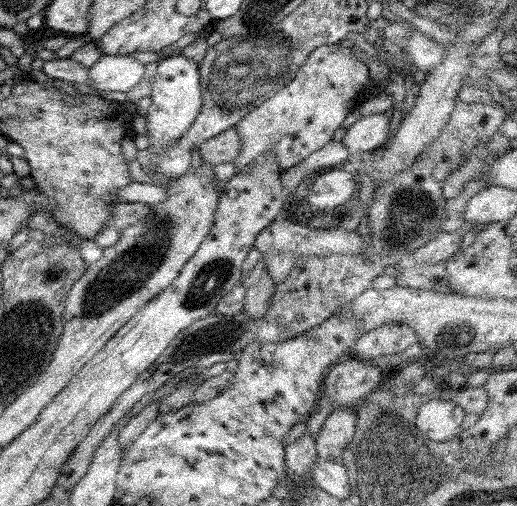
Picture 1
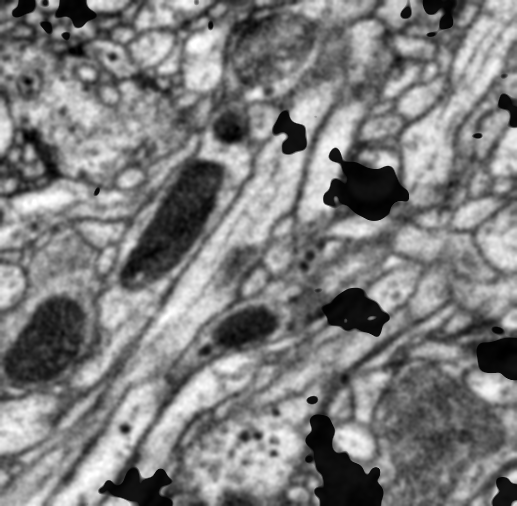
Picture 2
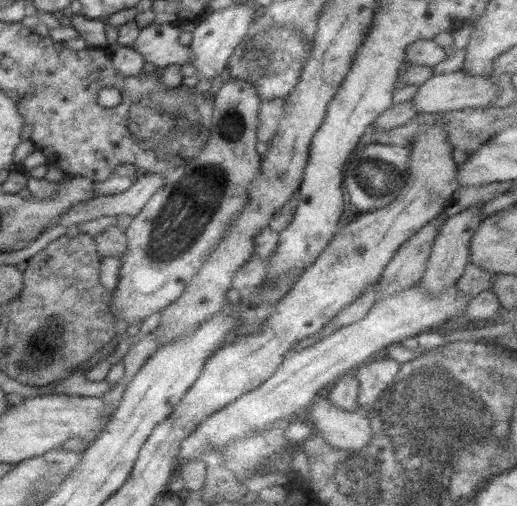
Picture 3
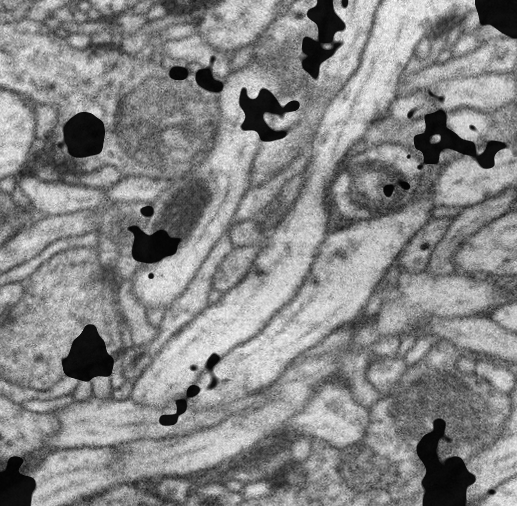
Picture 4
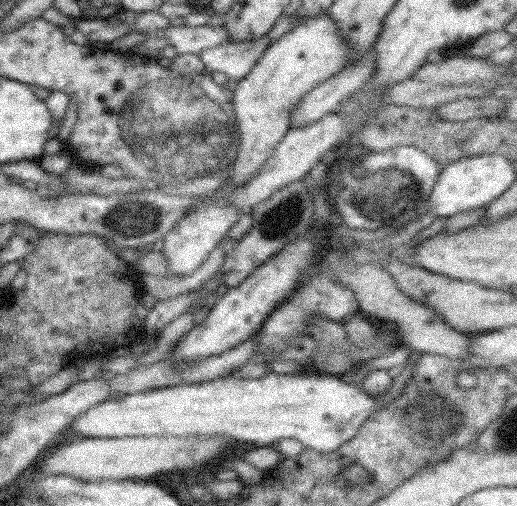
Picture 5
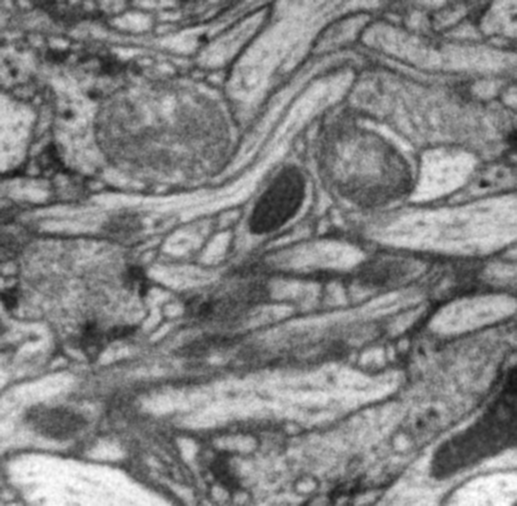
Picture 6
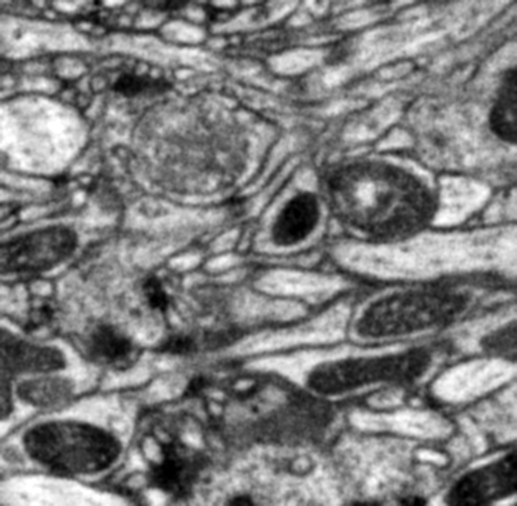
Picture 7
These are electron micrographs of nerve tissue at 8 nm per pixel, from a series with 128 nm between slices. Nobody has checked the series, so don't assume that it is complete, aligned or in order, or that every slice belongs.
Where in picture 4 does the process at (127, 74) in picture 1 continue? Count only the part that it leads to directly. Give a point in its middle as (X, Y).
(192, 49)

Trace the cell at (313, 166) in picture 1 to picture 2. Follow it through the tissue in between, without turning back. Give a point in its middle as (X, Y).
(389, 125)

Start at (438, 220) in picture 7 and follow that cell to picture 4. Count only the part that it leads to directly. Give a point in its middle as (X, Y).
(480, 175)

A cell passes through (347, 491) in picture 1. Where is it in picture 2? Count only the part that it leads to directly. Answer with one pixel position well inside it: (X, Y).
(357, 442)

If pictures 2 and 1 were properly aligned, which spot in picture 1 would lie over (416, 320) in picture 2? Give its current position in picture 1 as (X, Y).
(384, 347)

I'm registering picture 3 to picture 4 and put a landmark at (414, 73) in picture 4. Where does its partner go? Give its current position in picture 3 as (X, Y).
(416, 73)

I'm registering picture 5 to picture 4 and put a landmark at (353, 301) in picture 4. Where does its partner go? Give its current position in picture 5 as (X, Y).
(350, 306)

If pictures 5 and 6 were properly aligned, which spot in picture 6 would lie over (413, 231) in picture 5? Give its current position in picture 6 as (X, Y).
(404, 212)

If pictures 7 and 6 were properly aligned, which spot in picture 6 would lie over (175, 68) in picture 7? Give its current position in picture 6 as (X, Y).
(139, 57)

